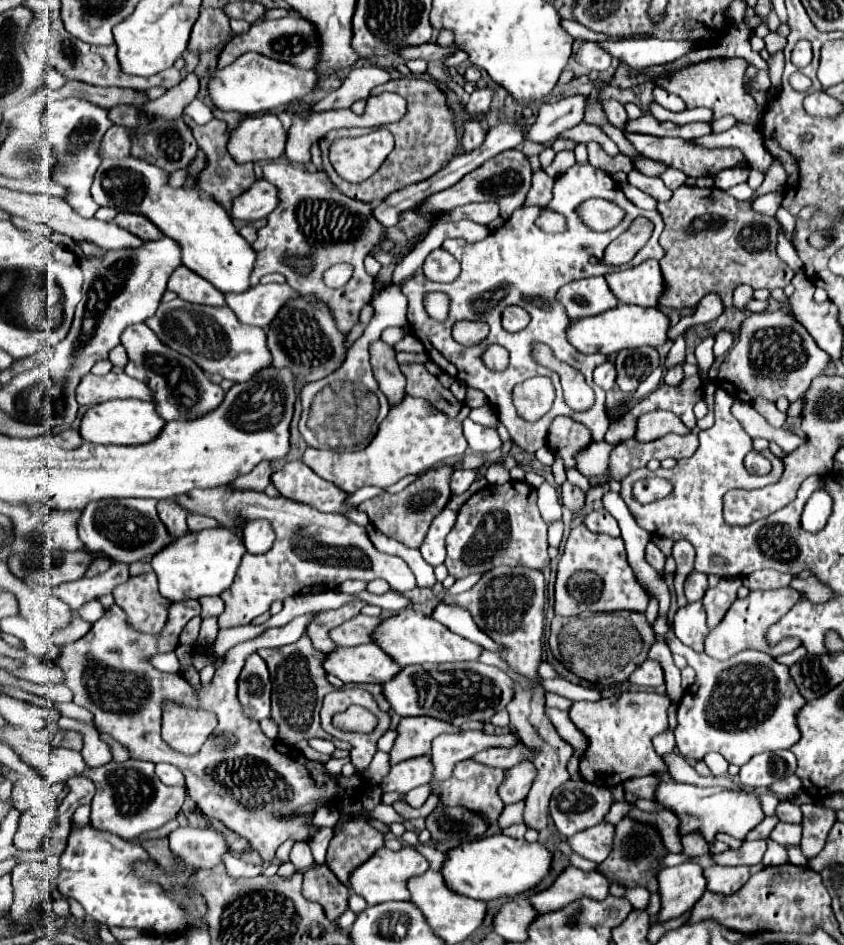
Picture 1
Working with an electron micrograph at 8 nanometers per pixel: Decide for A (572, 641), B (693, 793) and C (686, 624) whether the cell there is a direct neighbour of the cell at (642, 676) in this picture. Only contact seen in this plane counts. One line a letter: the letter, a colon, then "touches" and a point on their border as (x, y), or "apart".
A: touches (635, 669)
B: apart
C: apart

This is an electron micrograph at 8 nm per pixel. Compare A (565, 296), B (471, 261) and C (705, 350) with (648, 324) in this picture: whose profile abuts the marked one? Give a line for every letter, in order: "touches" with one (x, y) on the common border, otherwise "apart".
A: touches (595, 315)
B: touches (578, 349)
C: apart

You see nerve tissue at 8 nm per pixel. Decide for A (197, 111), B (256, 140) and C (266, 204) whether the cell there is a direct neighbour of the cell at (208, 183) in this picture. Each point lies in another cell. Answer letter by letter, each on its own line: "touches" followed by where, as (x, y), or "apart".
A: touches (197, 122)
B: touches (231, 155)
C: touches (241, 194)

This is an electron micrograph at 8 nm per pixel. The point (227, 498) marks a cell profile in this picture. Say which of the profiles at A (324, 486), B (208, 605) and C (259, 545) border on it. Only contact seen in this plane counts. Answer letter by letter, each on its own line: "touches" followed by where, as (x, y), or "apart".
A: touches (312, 506)
B: touches (223, 605)
C: touches (273, 531)

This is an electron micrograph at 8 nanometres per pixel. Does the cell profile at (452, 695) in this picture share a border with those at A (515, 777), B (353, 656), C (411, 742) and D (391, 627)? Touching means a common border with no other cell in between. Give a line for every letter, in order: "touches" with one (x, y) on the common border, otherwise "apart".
A: apart
B: touches (393, 677)
C: touches (432, 717)
D: touches (440, 663)

